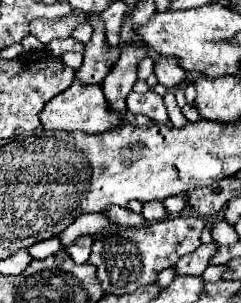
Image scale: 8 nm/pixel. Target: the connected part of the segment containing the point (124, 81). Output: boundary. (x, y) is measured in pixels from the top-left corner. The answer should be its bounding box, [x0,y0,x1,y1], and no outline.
[103,41,147,117]

